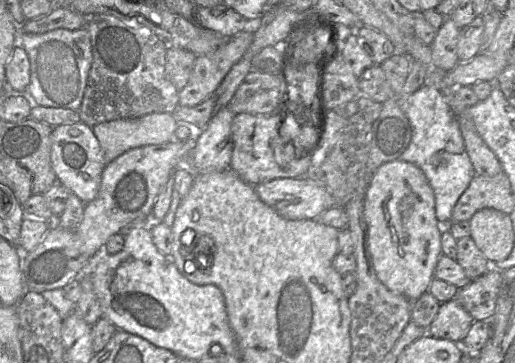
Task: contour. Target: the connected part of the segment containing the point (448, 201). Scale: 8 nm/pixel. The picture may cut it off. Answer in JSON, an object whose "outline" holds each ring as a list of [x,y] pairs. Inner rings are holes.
{"outline":[[[427,84],[410,95],[399,96],[398,105],[411,127],[410,142],[398,159],[413,163],[423,171],[434,192],[436,219],[440,224],[449,223],[454,205],[476,175],[458,121],[443,92]]]}

